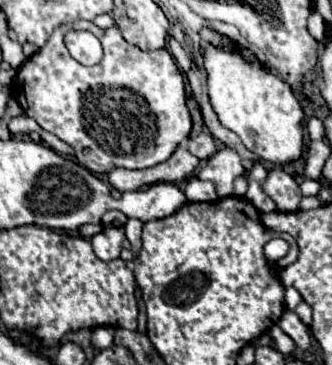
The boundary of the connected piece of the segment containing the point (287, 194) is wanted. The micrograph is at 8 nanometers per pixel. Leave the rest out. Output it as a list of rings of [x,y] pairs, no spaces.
[[[269,170],[263,182],[263,192],[275,202],[279,212],[293,212],[298,210],[300,202],[300,188],[293,178],[283,170]]]

